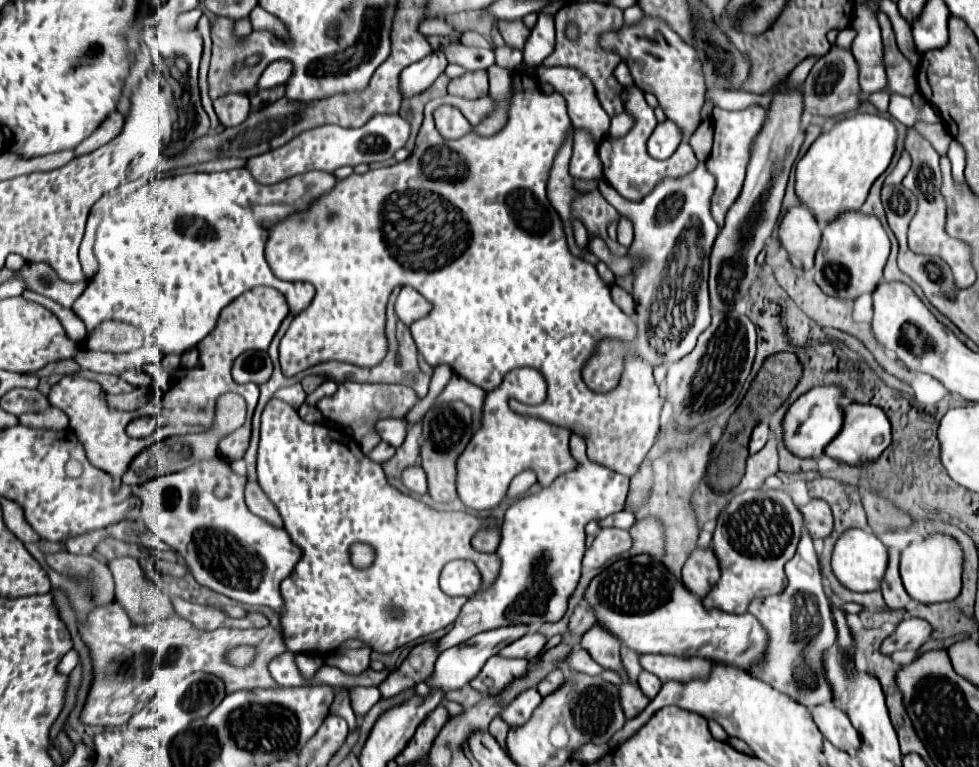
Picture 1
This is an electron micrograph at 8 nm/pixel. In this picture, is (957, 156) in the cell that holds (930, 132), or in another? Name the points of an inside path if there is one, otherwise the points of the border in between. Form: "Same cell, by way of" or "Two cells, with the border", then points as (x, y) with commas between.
Two cells, with the border (947, 155), (949, 146), (951, 145), (951, 142), (954, 141)

